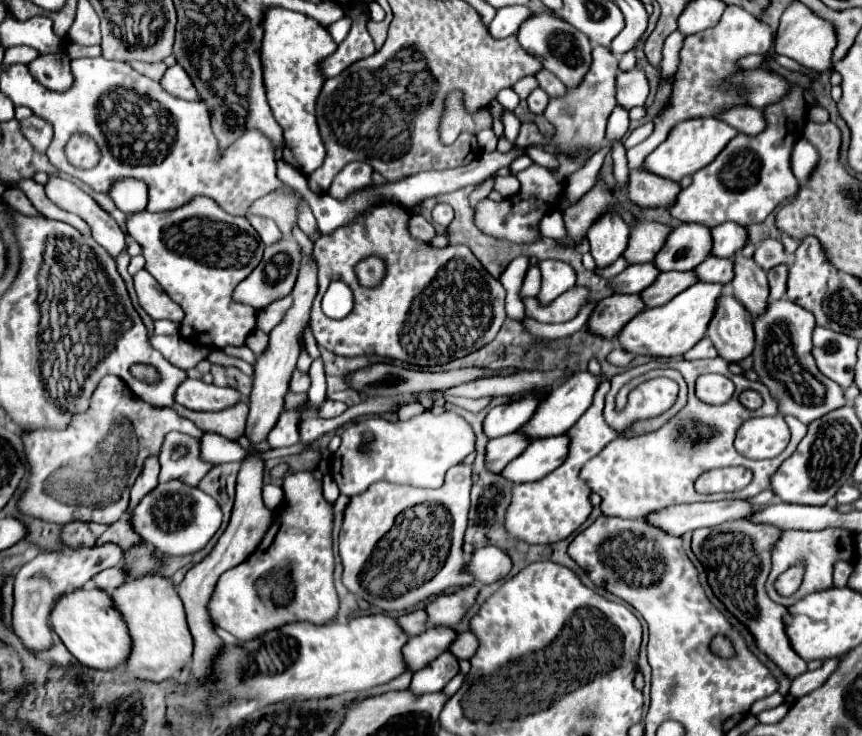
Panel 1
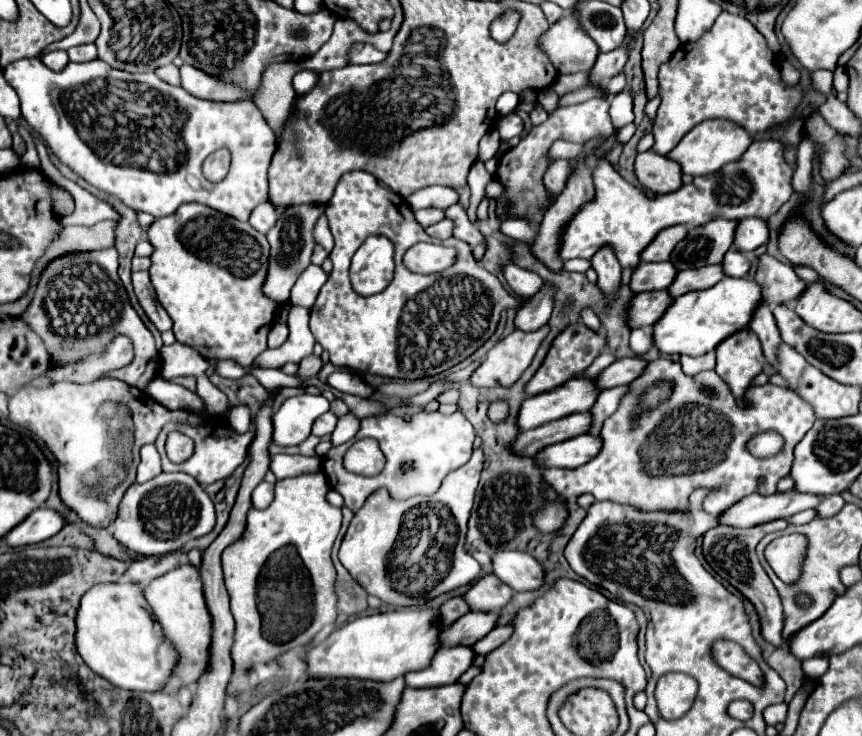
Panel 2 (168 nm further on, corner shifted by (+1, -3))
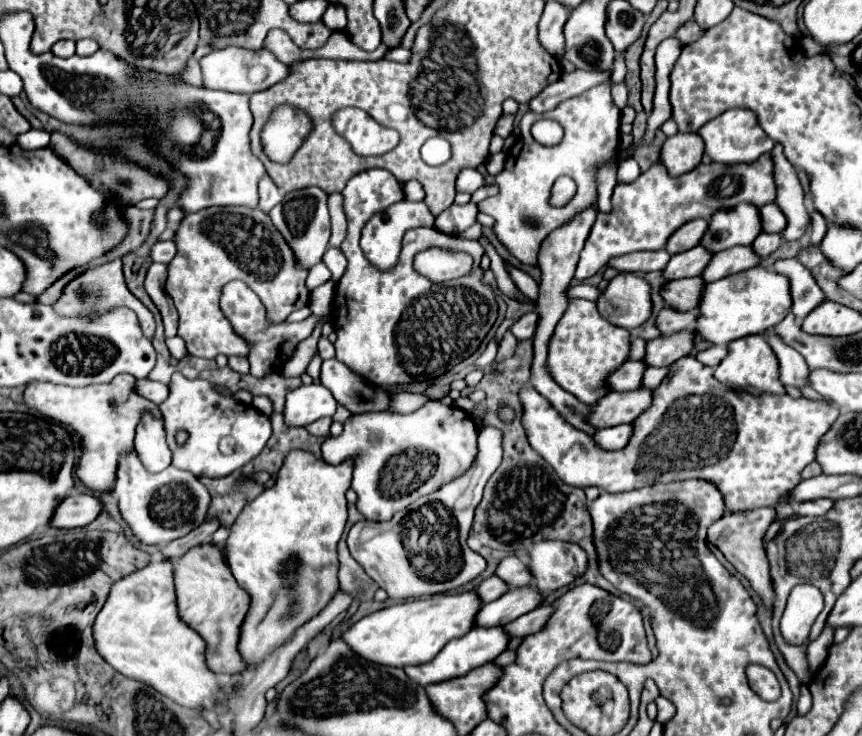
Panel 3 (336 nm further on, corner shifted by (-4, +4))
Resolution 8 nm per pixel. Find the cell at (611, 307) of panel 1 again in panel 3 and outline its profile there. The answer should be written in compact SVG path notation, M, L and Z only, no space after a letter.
M692 277L692 279L676 279L664 285L662 297L664 301L678 309L678 311L692 311L698 307L702 291L706 283L702 277Z

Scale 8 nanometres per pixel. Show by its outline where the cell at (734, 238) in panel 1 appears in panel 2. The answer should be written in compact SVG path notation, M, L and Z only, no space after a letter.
M747 218L741 220L735 228L735 238L733 238L733 246L739 252L751 252L757 246L767 242L767 222L759 220L759 218Z

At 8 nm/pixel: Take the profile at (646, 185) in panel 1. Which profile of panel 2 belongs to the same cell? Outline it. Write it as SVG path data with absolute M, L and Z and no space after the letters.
M651 150L637 154L635 158L635 176L645 190L653 194L669 194L681 186L679 164L659 156Z

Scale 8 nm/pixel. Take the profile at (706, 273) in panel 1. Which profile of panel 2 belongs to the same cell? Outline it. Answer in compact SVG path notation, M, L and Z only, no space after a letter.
M729 250L721 262L721 268L725 272L725 276L731 276L731 278L741 278L747 274L751 262L737 250Z

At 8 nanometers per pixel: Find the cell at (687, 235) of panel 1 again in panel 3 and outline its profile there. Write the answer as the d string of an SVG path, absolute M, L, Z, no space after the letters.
M740 203L732 209L718 211L710 219L710 227L700 243L712 249L712 253L718 253L736 245L752 245L760 233L760 209L752 203Z

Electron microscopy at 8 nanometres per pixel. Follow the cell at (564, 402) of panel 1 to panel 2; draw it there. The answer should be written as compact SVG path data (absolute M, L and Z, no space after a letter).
M621 358L617 362L613 362L611 366L607 366L605 370L601 370L593 380L597 388L613 388L613 386L623 386L629 384L631 380L635 380L643 368L647 366L647 362L639 360L639 358Z

